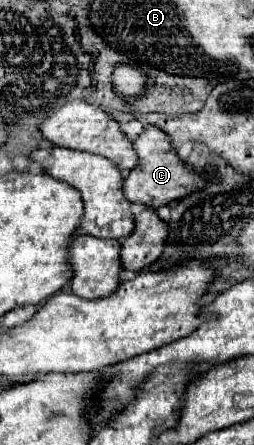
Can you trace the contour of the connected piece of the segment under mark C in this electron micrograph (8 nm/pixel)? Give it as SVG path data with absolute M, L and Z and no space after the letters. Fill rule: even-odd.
M158 126L146 128L146 132L134 140L134 150L140 156L140 164L124 180L124 196L130 202L142 202L150 208L160 208L164 204L190 196L192 192L200 192L208 184L202 174L194 172L186 162L178 158L174 146L168 140L168 134Z

